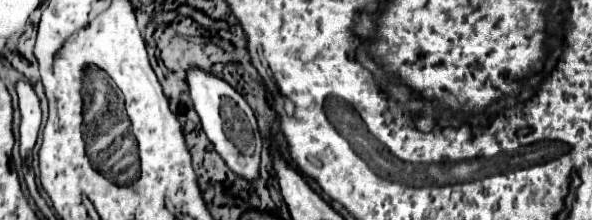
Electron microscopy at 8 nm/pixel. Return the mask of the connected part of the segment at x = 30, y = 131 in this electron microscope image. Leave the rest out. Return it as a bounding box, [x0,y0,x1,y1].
[17,79,41,153]

